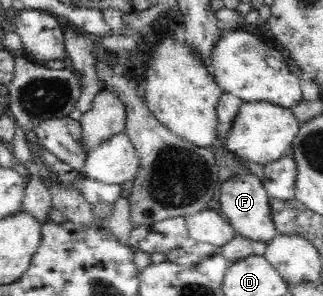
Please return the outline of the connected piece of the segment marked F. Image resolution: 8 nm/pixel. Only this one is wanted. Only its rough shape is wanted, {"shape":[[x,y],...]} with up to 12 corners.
{"shape":[[254,173],[221,182],[221,211],[235,233],[266,243],[278,232]]}

